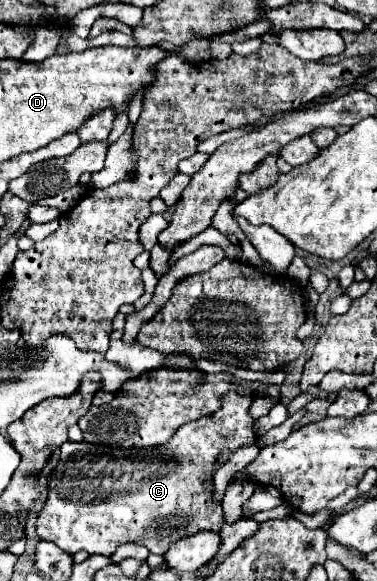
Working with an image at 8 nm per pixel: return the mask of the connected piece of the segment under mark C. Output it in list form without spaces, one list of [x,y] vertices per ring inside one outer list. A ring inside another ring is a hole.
[[[230,392],[230,396],[226,396],[226,404],[222,404],[222,410],[218,410],[218,416],[184,424],[170,442],[160,444],[158,448],[120,452],[112,448],[102,450],[88,442],[64,442],[60,446],[60,462],[54,468],[54,474],[48,478],[48,502],[44,502],[44,508],[36,516],[36,534],[54,542],[68,554],[86,550],[88,554],[110,556],[120,544],[126,542],[138,542],[152,554],[164,554],[166,548],[182,536],[190,536],[200,530],[218,532],[224,526],[222,506],[212,502],[212,494],[204,492],[200,482],[208,476],[222,450],[234,452],[238,446],[254,440],[254,420],[248,414],[250,402],[252,396]],[[222,436],[232,436],[232,440],[224,442]]]

